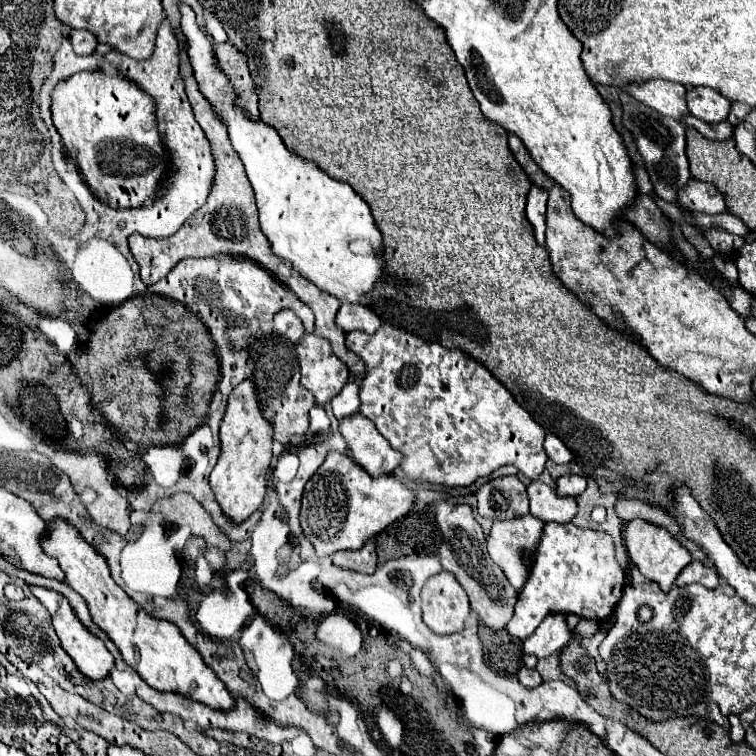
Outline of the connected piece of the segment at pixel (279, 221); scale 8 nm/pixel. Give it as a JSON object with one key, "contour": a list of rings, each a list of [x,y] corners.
{"contour":[[[180,5],[180,13],[194,77],[198,79],[202,93],[206,93],[210,101],[222,109],[222,117],[226,117],[230,141],[244,163],[248,181],[254,189],[262,233],[272,243],[274,253],[292,261],[296,271],[340,301],[362,303],[366,293],[374,289],[374,283],[384,277],[380,257],[382,239],[374,225],[370,207],[354,193],[354,189],[350,189],[350,185],[330,179],[314,163],[294,157],[270,125],[250,121],[242,109],[234,109],[234,105],[230,105],[230,101],[234,101],[234,93],[230,93],[230,83],[222,77],[222,69],[216,67],[212,37],[206,37],[198,29],[194,11],[188,5]]]}

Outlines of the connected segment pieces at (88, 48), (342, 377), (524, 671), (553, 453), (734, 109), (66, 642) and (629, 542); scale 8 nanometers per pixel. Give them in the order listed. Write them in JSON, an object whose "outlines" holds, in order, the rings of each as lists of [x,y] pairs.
{"outlines":[[[[72,29],[72,31],[68,33],[68,37],[70,37],[72,49],[74,49],[76,55],[92,55],[94,49],[96,49],[96,45],[98,45],[96,37],[94,37],[92,33],[86,33],[84,29],[82,29],[82,31]]],[[[304,335],[296,351],[302,371],[302,387],[314,395],[316,405],[328,403],[348,381],[348,367],[330,353],[330,345],[318,335]]],[[[522,667],[522,669],[518,671],[518,679],[520,679],[520,683],[522,683],[524,687],[538,687],[538,685],[542,683],[540,673],[538,673],[536,669],[528,669],[528,667]]],[[[552,433],[546,435],[544,439],[544,449],[548,459],[552,459],[554,463],[570,463],[572,461],[572,453],[566,449],[566,445]]],[[[732,101],[732,105],[730,105],[730,113],[728,113],[728,121],[730,121],[732,125],[738,125],[738,123],[742,123],[742,119],[744,119],[748,113],[750,113],[750,107],[748,107],[746,103]]],[[[30,587],[30,589],[40,599],[40,603],[50,611],[52,625],[60,637],[60,645],[62,645],[62,649],[66,649],[66,653],[70,655],[70,659],[74,661],[78,671],[94,681],[108,677],[110,671],[114,669],[114,657],[108,653],[108,649],[102,645],[102,641],[98,641],[92,633],[86,633],[86,629],[82,629],[78,617],[74,617],[74,611],[70,611],[68,601],[60,593],[54,593],[50,589],[42,589],[42,587]]],[[[634,519],[634,521],[626,523],[624,529],[622,529],[622,539],[624,539],[624,545],[626,545],[630,561],[640,569],[640,573],[646,579],[656,581],[660,585],[660,589],[666,591],[666,593],[672,589],[674,579],[684,569],[684,565],[688,565],[692,561],[690,551],[684,549],[678,541],[674,541],[674,537],[666,529],[650,525],[646,521]]]]}

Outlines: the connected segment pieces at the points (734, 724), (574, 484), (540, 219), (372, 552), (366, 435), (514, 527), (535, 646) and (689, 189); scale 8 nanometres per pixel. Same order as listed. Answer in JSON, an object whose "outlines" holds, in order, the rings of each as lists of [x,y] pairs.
{"outlines":[[[[728,715],[728,721],[730,721],[730,737],[734,743],[740,743],[744,741],[744,727],[738,719],[738,715]]],[[[568,473],[564,477],[560,477],[556,481],[556,493],[558,495],[568,495],[568,497],[576,497],[586,489],[586,479],[574,473]]],[[[536,185],[528,193],[528,203],[526,203],[526,217],[534,227],[534,235],[538,245],[546,245],[546,191],[538,189]]],[[[370,539],[362,549],[356,551],[338,551],[332,555],[334,565],[352,569],[358,573],[374,573],[376,571],[376,543]]],[[[350,415],[340,421],[340,429],[354,463],[358,463],[368,475],[390,475],[398,467],[402,455],[390,447],[378,429],[374,429],[370,419]]],[[[526,515],[518,521],[496,521],[488,535],[488,553],[492,561],[504,571],[510,585],[520,591],[526,583],[526,565],[522,551],[534,549],[544,523],[534,515]]],[[[550,613],[538,629],[524,641],[524,653],[536,655],[538,659],[558,653],[570,641],[570,629],[564,621],[564,615]]],[[[690,179],[690,185],[686,185],[686,189],[678,195],[678,199],[694,213],[718,215],[726,211],[720,191],[714,185],[702,183],[696,179]]]]}

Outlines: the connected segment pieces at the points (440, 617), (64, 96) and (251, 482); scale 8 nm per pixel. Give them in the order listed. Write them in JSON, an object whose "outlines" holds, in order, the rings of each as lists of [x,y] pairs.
{"outlines":[[[[440,571],[422,587],[422,615],[424,623],[438,635],[450,635],[464,629],[470,613],[468,595],[458,585],[456,577]]],[[[80,71],[60,81],[50,97],[52,121],[60,133],[62,145],[68,157],[76,163],[84,183],[100,201],[114,209],[132,209],[138,207],[138,197],[156,197],[166,175],[166,155],[162,151],[162,139],[156,127],[154,99],[148,93],[142,93],[138,85],[114,73]]],[[[250,379],[242,381],[228,397],[220,425],[220,447],[220,459],[210,473],[210,489],[228,521],[238,525],[260,509],[272,471],[272,425],[266,425],[266,419],[260,413],[256,389]]]]}

